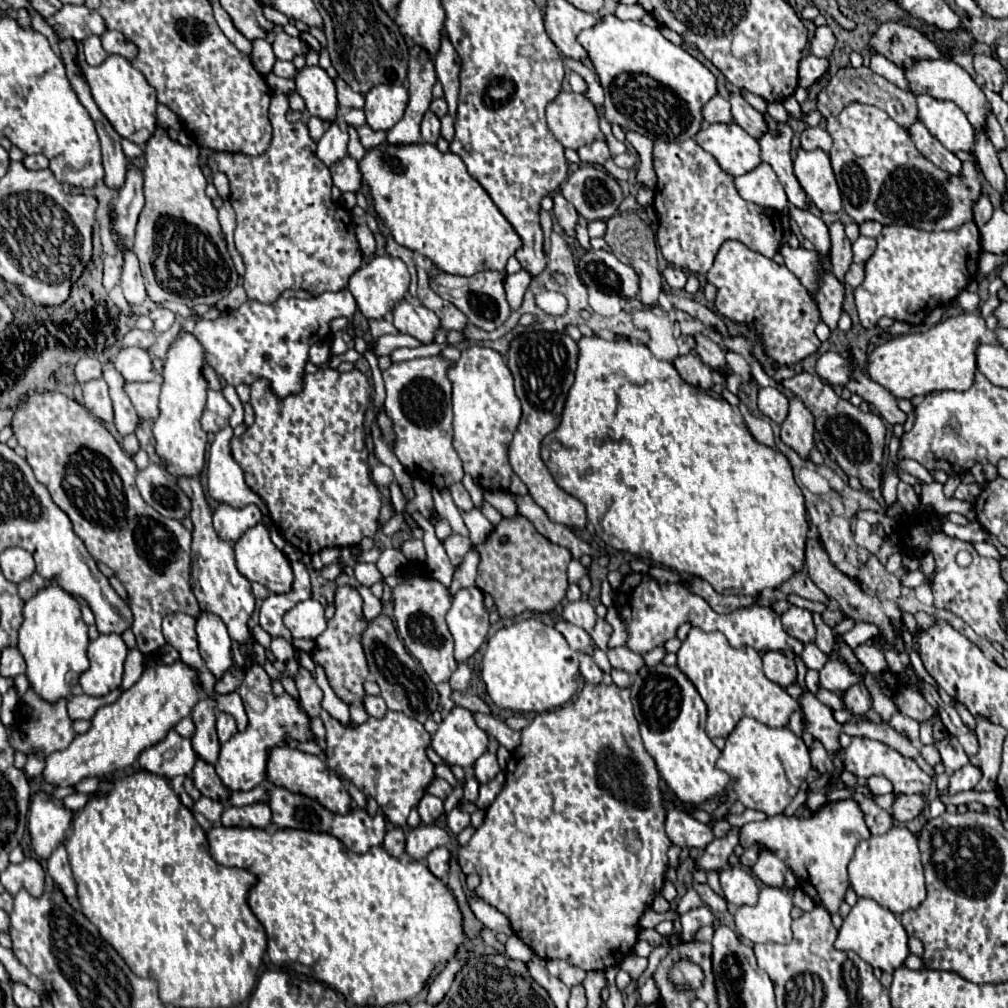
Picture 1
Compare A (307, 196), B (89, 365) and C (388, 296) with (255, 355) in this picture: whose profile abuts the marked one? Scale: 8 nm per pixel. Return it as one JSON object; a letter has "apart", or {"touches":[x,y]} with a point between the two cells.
{"A":{"touches":[263,303]},"B":"apart","C":{"touches":[353,297]}}

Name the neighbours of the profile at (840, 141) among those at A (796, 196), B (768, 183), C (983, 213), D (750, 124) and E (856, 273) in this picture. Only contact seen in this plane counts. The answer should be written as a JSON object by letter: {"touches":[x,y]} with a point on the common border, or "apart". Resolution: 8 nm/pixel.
{"A":"apart","B":"apart","C":{"touches":[973,205]},"D":"apart","E":"apart"}

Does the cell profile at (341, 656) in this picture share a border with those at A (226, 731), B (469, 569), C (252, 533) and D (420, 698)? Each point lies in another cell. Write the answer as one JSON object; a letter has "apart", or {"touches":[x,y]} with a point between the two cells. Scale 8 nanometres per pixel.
{"A":"apart","B":"apart","C":"apart","D":{"touches":[363,649]}}

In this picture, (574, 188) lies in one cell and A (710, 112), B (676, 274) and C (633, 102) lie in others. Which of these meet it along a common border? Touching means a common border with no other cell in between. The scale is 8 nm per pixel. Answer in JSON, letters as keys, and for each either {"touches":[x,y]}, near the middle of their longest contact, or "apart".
{"A":"apart","B":"apart","C":"apart"}

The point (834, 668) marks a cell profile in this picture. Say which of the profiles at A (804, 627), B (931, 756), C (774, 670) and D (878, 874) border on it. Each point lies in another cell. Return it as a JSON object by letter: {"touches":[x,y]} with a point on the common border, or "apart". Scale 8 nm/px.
{"A":"apart","B":"apart","C":"apart","D":"apart"}

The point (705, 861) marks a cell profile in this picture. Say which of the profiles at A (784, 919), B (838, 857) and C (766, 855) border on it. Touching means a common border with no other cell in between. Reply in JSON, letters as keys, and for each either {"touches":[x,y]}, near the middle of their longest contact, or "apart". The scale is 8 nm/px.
{"A":"apart","B":{"touches":[738,836]},"C":"apart"}

